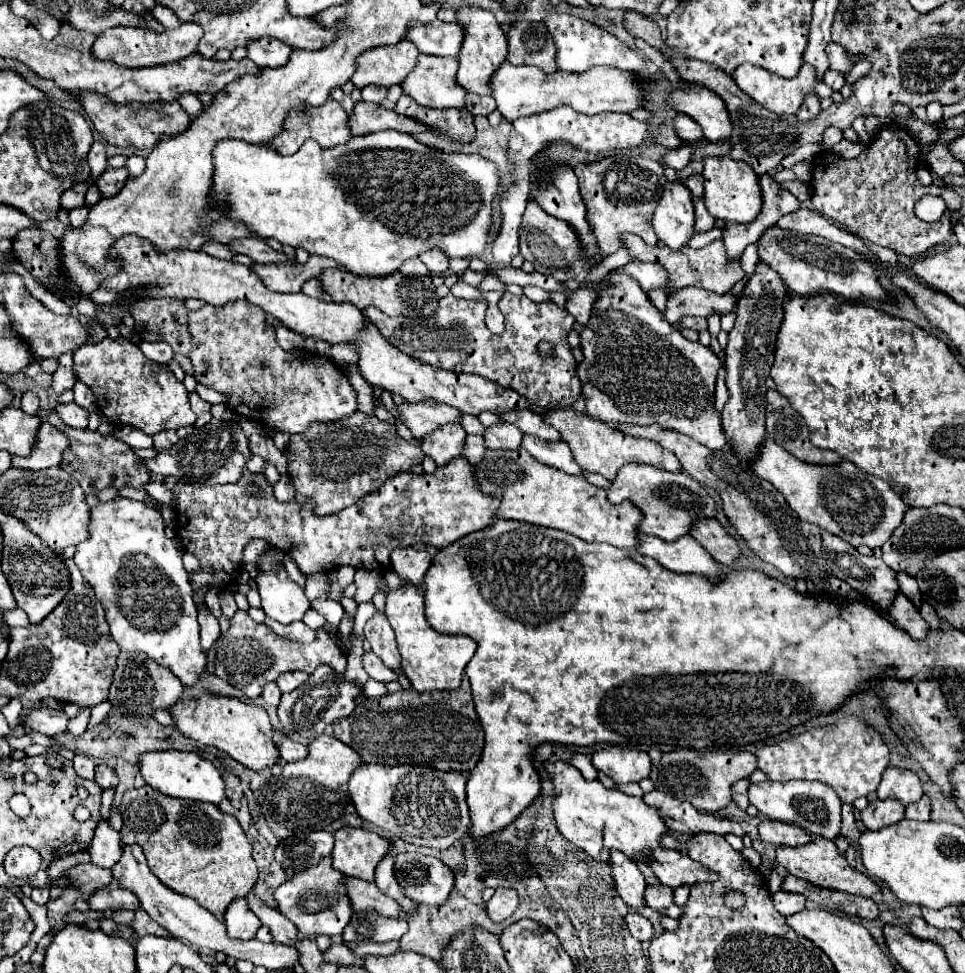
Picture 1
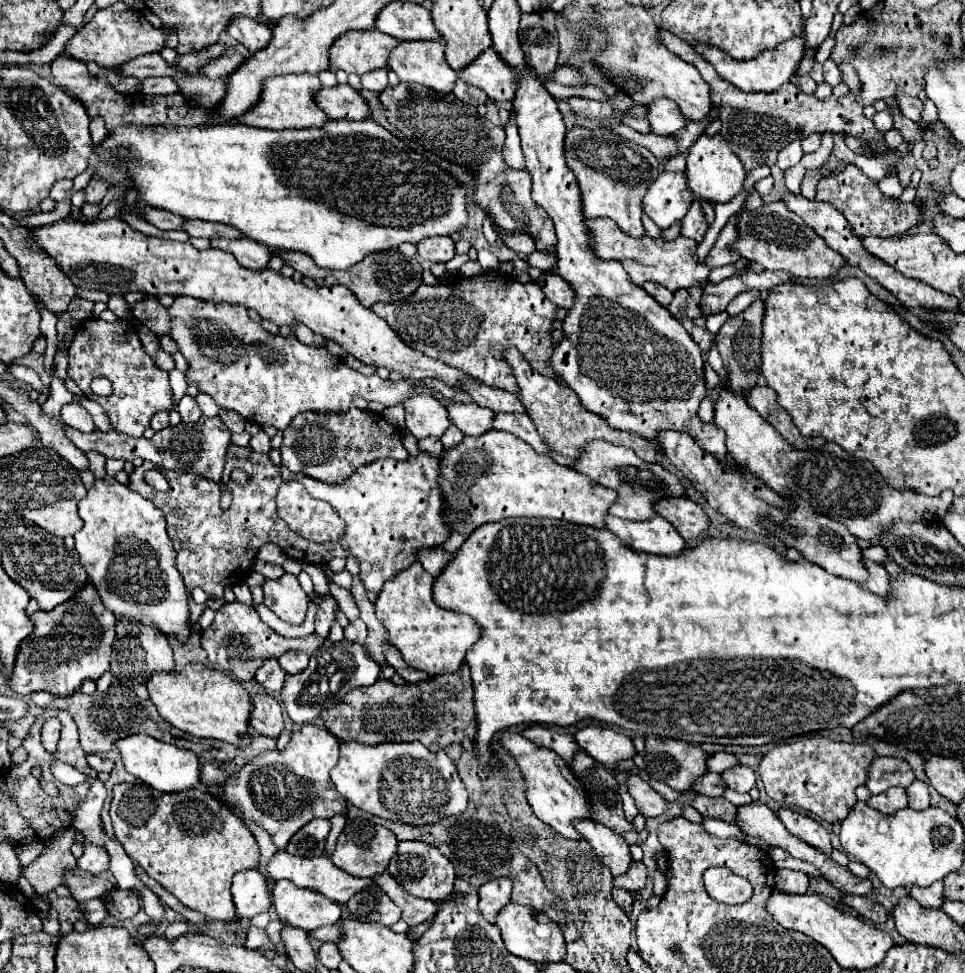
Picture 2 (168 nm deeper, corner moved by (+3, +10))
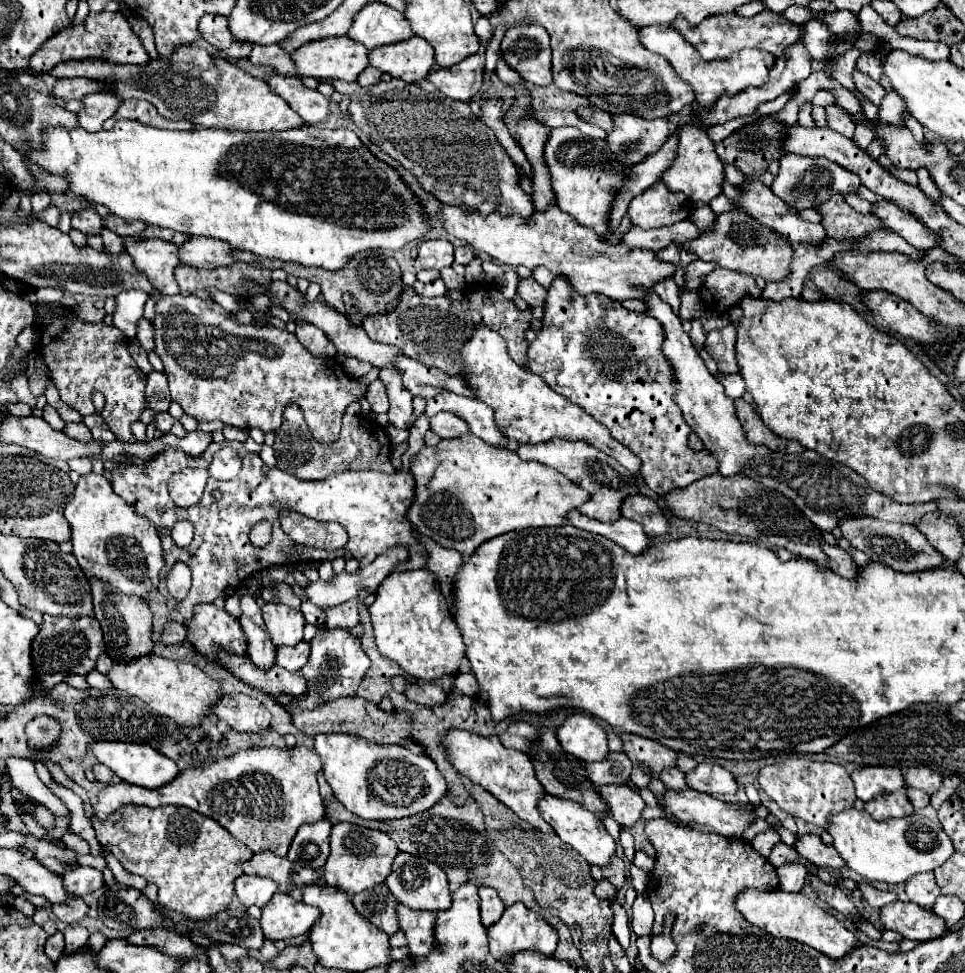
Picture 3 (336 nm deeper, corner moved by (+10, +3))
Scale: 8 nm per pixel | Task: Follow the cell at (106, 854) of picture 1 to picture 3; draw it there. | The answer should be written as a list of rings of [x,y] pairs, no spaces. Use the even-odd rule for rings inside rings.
[[[78,866],[76,870],[68,870],[62,878],[64,878],[64,888],[74,896],[84,896],[104,886],[102,872],[88,866]]]

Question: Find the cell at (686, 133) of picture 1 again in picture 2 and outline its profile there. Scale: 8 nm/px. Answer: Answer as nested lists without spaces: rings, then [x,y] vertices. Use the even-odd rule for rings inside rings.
[[[657,99],[647,109],[649,109],[651,131],[657,135],[673,135],[675,131],[687,125],[685,115],[669,99]]]

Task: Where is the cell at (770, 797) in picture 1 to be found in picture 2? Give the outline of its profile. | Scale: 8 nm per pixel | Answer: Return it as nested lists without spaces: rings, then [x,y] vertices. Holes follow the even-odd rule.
[[[737,765],[729,771],[725,771],[723,779],[725,779],[727,787],[731,787],[737,793],[749,793],[755,787],[755,773],[753,773],[753,769],[749,769],[745,765]]]

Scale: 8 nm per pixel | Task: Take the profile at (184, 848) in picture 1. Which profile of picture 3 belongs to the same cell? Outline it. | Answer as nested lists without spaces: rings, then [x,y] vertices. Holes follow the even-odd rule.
[[[124,806],[106,822],[96,822],[98,842],[112,852],[128,872],[158,886],[158,902],[194,920],[206,920],[228,908],[234,880],[242,876],[238,860],[252,856],[250,848],[232,838],[218,822],[190,808]]]

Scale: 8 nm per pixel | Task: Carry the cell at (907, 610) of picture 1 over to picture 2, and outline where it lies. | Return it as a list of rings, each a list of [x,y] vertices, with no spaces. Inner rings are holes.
[[[865,559],[865,565],[867,565],[867,571],[869,571],[869,581],[867,581],[867,589],[879,597],[887,597],[889,591],[891,591],[891,577],[889,573],[885,571],[885,567]]]

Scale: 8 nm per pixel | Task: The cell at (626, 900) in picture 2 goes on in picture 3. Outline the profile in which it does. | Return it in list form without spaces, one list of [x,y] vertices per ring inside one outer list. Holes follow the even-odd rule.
[[[598,880],[596,886],[594,886],[594,894],[598,898],[604,898],[604,900],[612,900],[612,896],[616,894],[616,888],[610,884],[610,882],[604,882],[604,880]]]

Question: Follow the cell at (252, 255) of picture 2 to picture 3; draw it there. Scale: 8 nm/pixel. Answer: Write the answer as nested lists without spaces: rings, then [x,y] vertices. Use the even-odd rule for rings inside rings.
[[[188,238],[180,248],[180,264],[194,268],[220,268],[234,262],[232,248],[226,242],[216,242],[212,238]]]

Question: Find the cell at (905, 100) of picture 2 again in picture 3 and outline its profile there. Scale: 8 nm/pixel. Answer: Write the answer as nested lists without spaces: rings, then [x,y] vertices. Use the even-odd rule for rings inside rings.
[[[860,70],[854,72],[854,86],[856,86],[868,100],[872,100],[876,106],[880,104],[880,100],[882,100],[884,94],[886,94],[886,90],[884,90],[878,82],[874,82],[870,76],[862,74]]]

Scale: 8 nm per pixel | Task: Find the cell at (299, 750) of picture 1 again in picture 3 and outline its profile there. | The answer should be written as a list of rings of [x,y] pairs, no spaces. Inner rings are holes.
[[[224,694],[212,714],[224,720],[238,732],[260,732],[270,724],[270,712],[256,700],[246,694]]]

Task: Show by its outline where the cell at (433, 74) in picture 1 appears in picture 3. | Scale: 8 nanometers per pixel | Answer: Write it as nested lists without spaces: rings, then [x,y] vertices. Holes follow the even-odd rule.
[[[420,36],[408,38],[408,42],[396,42],[380,46],[368,52],[368,64],[402,78],[404,82],[424,80],[428,70],[434,66],[434,48]]]

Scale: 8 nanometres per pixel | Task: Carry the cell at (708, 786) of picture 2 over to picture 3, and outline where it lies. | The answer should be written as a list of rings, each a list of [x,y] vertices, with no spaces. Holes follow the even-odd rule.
[[[668,768],[664,770],[664,774],[660,774],[660,780],[666,784],[666,788],[670,790],[684,790],[686,782],[684,782],[684,772],[680,772],[678,768]]]

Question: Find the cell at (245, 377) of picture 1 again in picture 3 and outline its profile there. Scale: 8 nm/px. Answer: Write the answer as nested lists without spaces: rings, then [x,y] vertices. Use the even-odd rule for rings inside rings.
[[[164,296],[156,302],[156,316],[152,320],[156,352],[164,362],[164,372],[168,376],[172,400],[182,406],[182,410],[196,418],[198,422],[220,420],[228,426],[240,430],[260,428],[262,432],[276,432],[282,424],[282,412],[288,402],[296,402],[304,410],[304,420],[318,438],[320,444],[336,442],[340,434],[340,420],[346,406],[366,392],[356,380],[342,374],[342,364],[334,358],[312,356],[290,332],[282,332],[274,326],[240,324],[230,316],[220,304],[206,302],[196,296]]]

